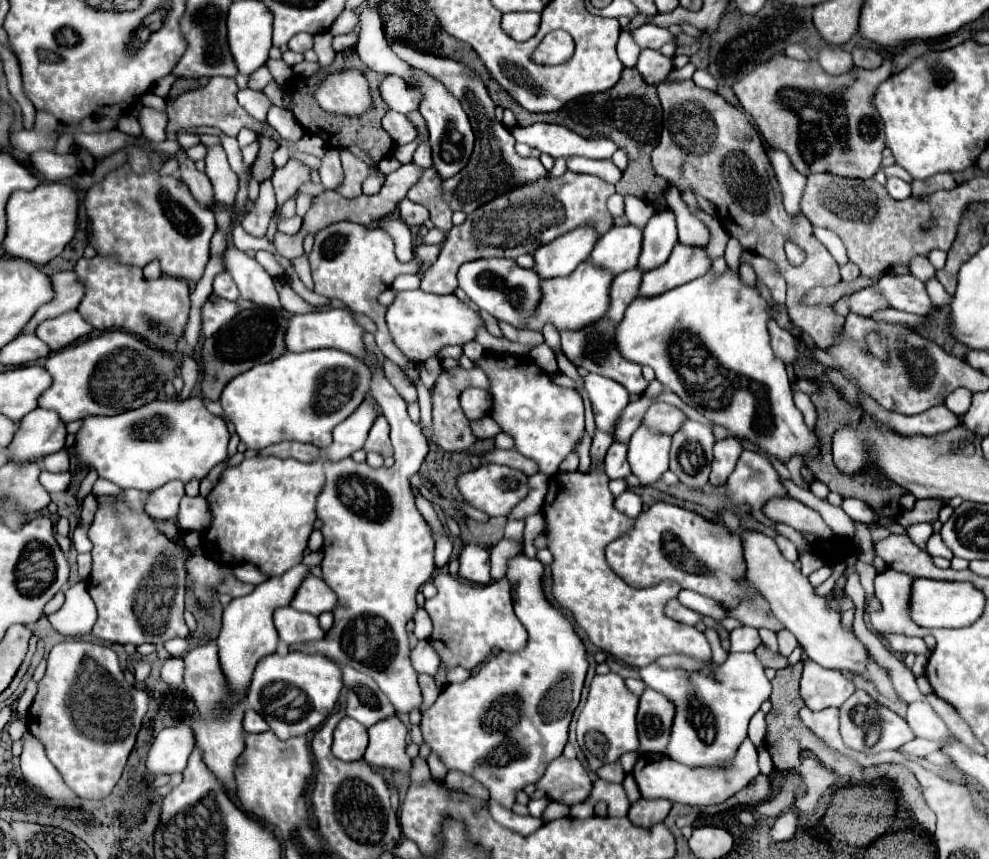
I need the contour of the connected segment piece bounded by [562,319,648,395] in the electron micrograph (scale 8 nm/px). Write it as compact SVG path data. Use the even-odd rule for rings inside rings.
M600 319L598 323L592 323L582 331L562 335L562 351L576 367L584 367L588 373L598 373L614 379L616 383L624 385L630 395L642 395L648 387L648 381L642 377L642 367L636 363L626 363L626 359L618 355L614 347L614 323L606 323L606 319Z

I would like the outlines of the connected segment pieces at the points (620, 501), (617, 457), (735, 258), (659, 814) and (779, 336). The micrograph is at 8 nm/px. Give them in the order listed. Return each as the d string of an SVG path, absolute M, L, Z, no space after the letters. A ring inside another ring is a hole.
M624 491L622 495L618 495L618 497L614 499L614 507L616 507L620 513L624 513L626 517L636 519L638 513L642 511L642 501L640 501L640 497L638 497L636 493Z
M612 443L606 453L606 475L610 479L624 479L630 475L630 465L626 463L626 445Z
M730 238L727 243L724 258L728 264L728 266L733 270L737 271L740 266L740 256L743 253L743 249L739 242L734 239Z
M638 799L636 803L630 805L630 811L628 811L628 819L636 825L636 827L642 827L642 829L648 829L656 823L662 823L670 811L672 803L670 801L664 801L664 799Z
M772 319L768 321L768 333L770 333L770 345L774 355L784 363L794 363L798 357L798 341Z

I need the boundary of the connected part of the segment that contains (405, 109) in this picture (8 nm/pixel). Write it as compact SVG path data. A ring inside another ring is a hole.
M397 75L386 76L379 89L388 107L404 115L417 110L422 99L421 92L407 88L407 85Z

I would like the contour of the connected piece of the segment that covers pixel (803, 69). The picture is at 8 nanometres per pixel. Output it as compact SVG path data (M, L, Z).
M968 31L964 33L956 33L944 41L922 41L922 43L908 43L906 51L900 55L894 55L892 59L886 59L882 67L878 69L854 69L846 75L826 75L826 71L822 71L822 67L816 61L796 61L790 59L786 55L774 55L774 59L770 59L764 65L758 65L750 75L742 77L736 85L734 85L734 93L740 101L740 105L744 107L746 113L752 115L752 119L756 121L762 137L766 139L766 143L774 149L782 149L792 165L802 173L802 175L812 175L812 173L832 173L832 175L840 175L840 177L850 177L850 179L870 179L876 175L876 171L880 169L882 163L882 151L886 147L886 135L884 135L884 123L882 117L878 115L876 107L872 105L876 87L880 83L884 83L890 75L894 75L896 71L904 71L910 63L914 63L918 57L922 57L926 51L940 51L940 49L948 49L954 47L962 41L966 41L970 37Z

